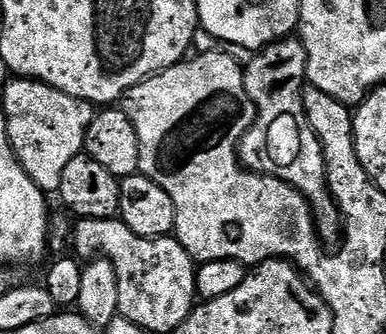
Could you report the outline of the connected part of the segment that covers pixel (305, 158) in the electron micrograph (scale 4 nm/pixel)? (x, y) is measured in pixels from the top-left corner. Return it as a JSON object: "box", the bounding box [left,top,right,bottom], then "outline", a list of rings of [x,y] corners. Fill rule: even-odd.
{"box":[238,36,344,247],"outline":[[[297,36],[283,37],[251,56],[244,67],[244,87],[254,104],[254,122],[238,145],[238,159],[251,173],[275,177],[301,191],[314,210],[319,242],[334,247],[344,236],[342,212],[330,193],[330,184],[326,182],[322,144],[306,117],[302,102],[302,90],[306,84],[306,52]]]}

